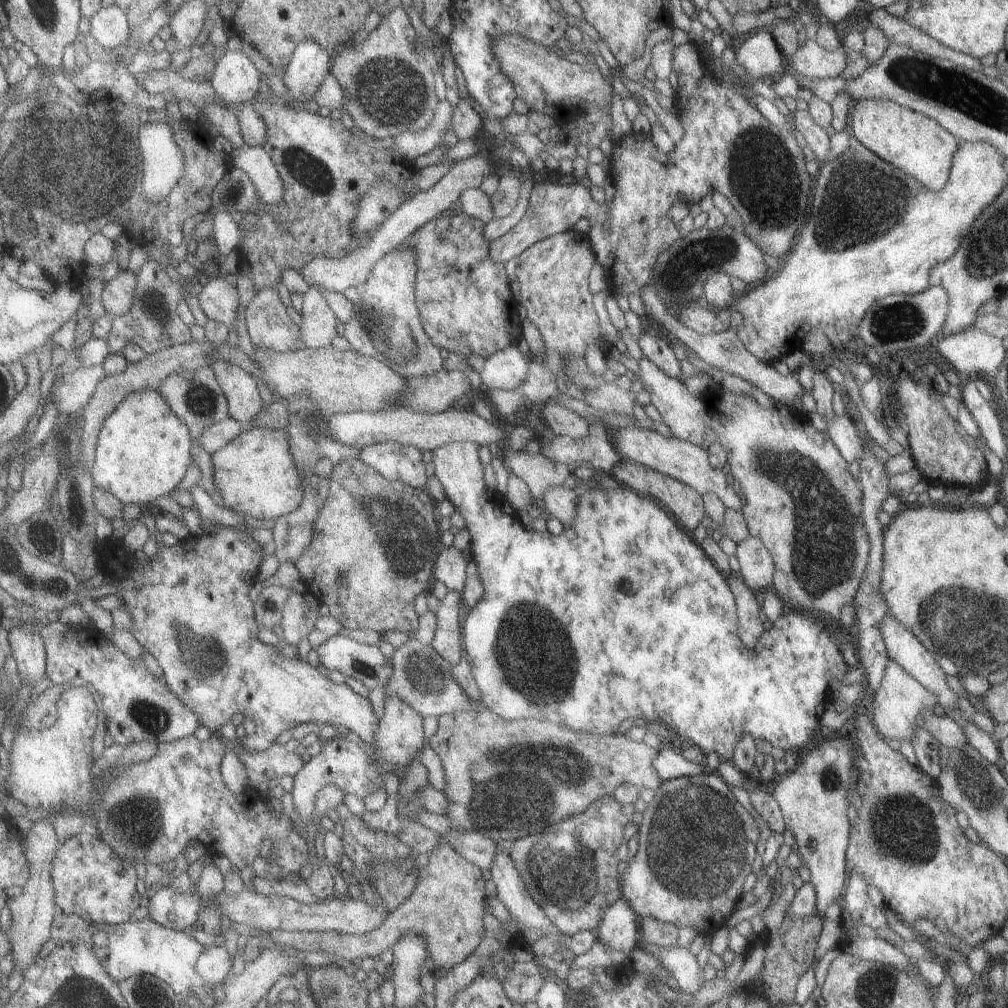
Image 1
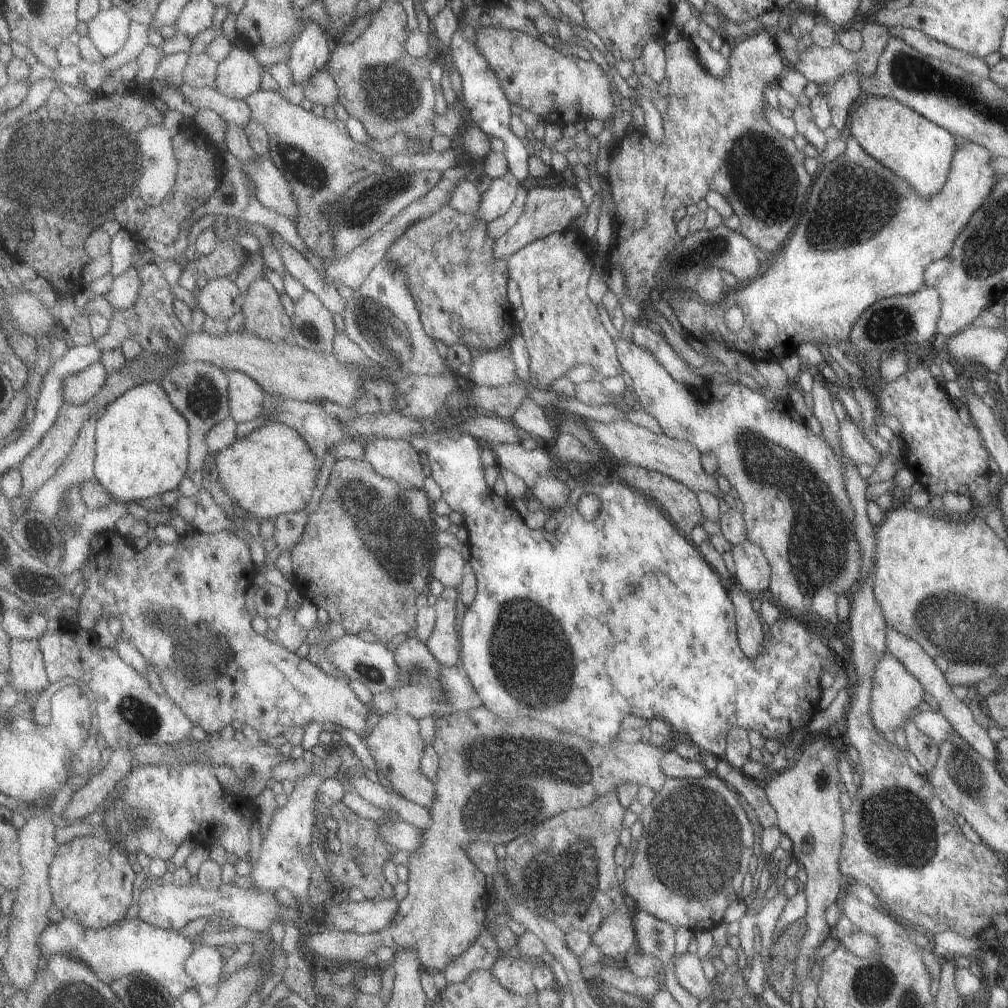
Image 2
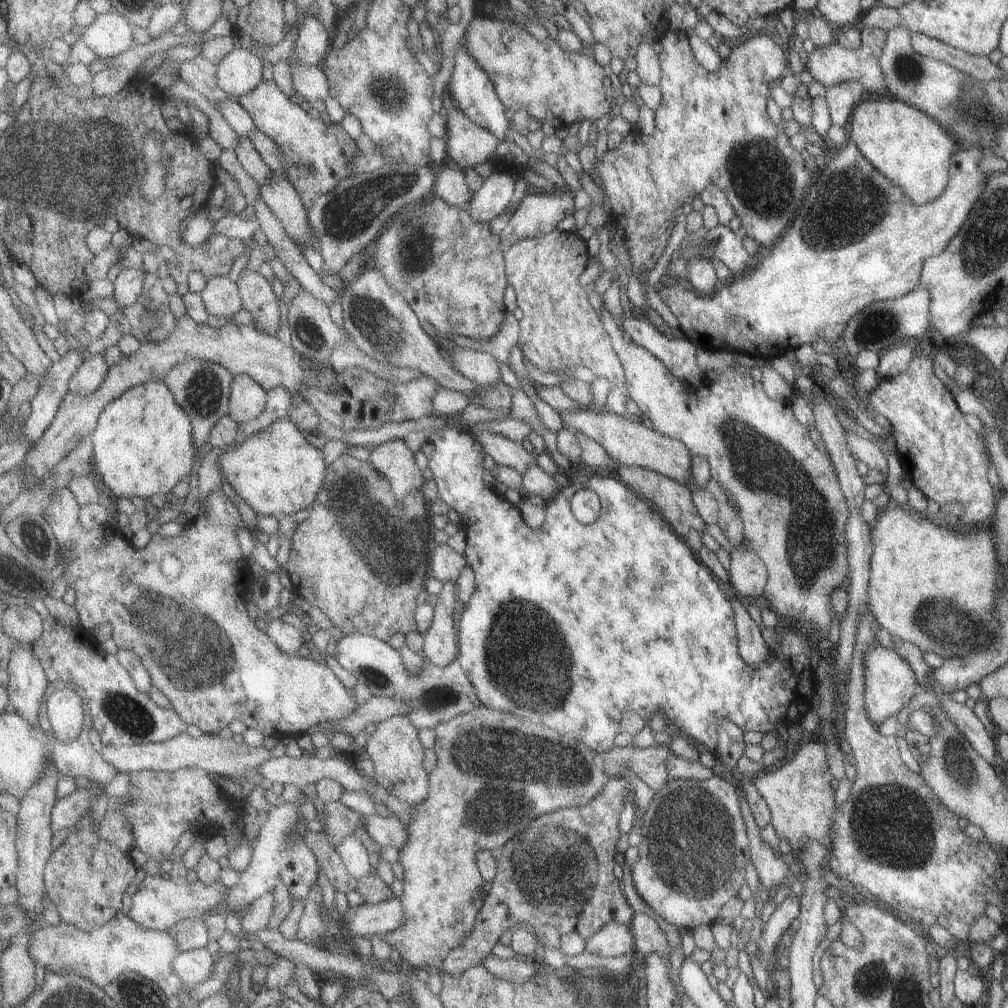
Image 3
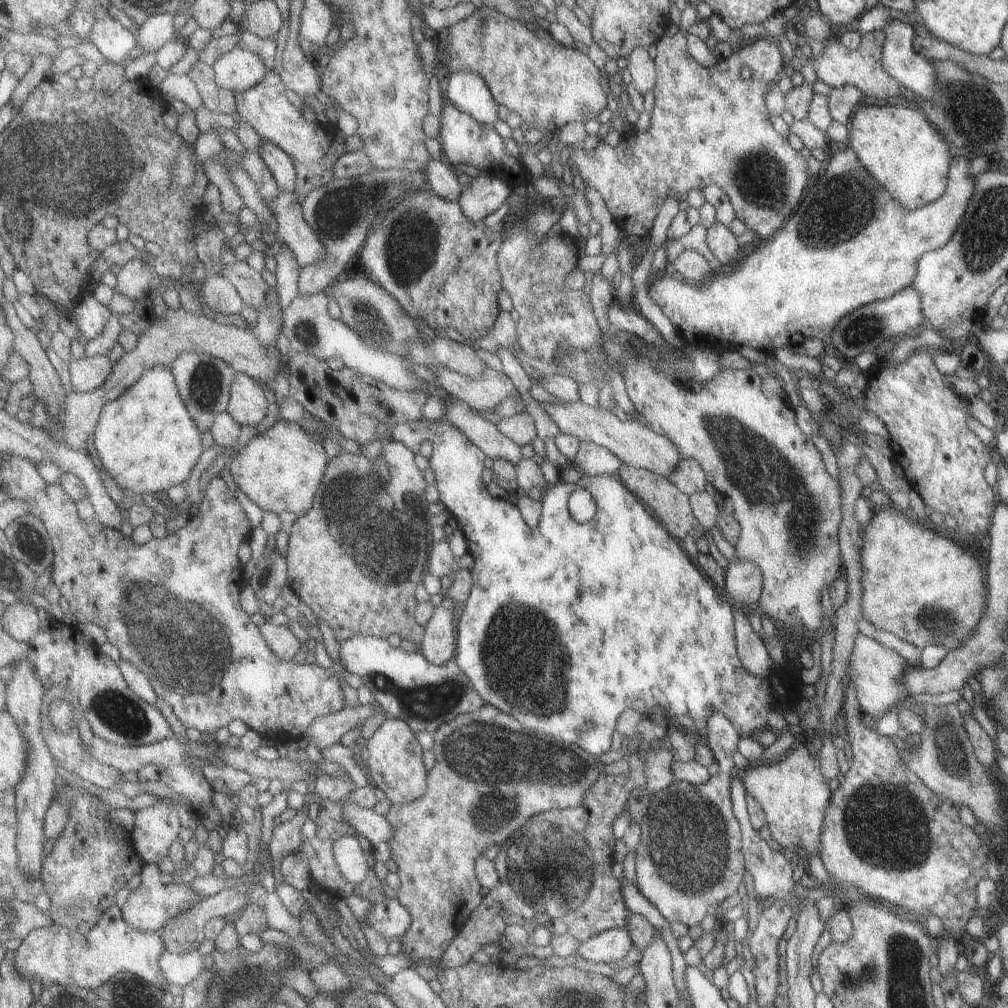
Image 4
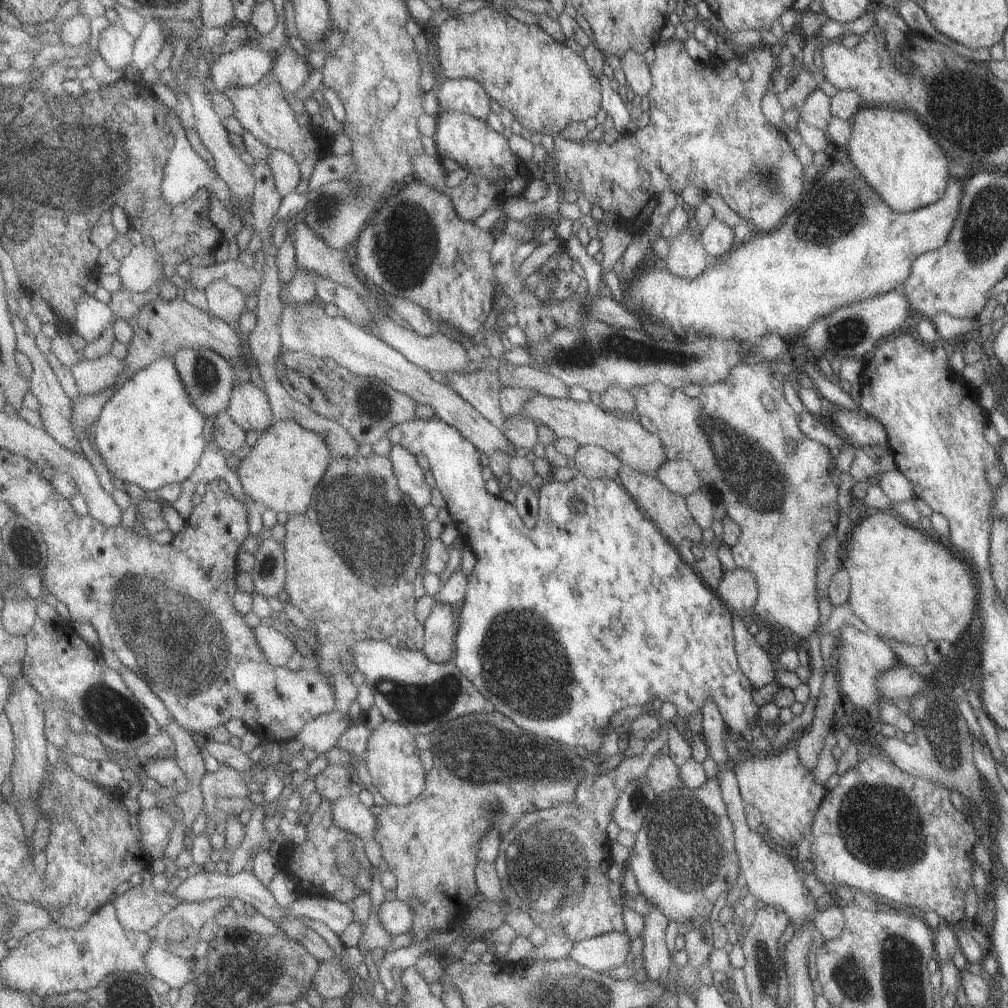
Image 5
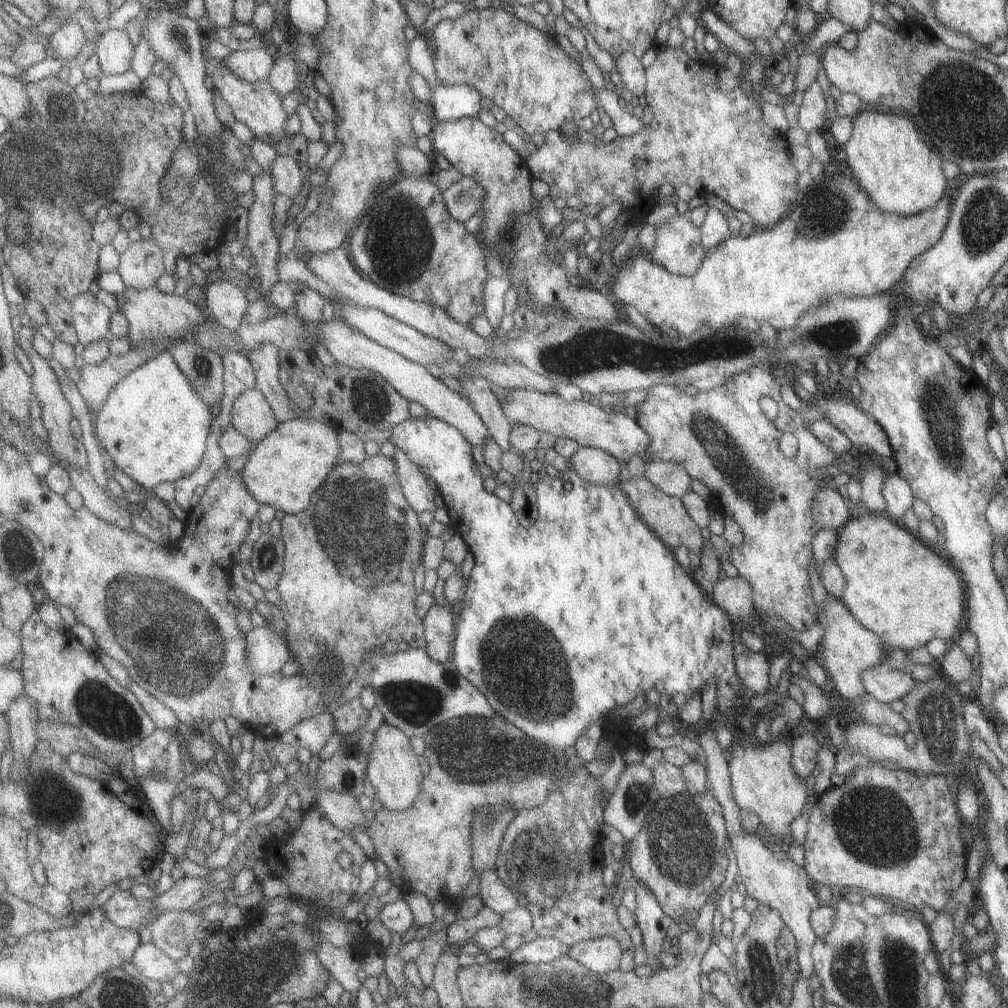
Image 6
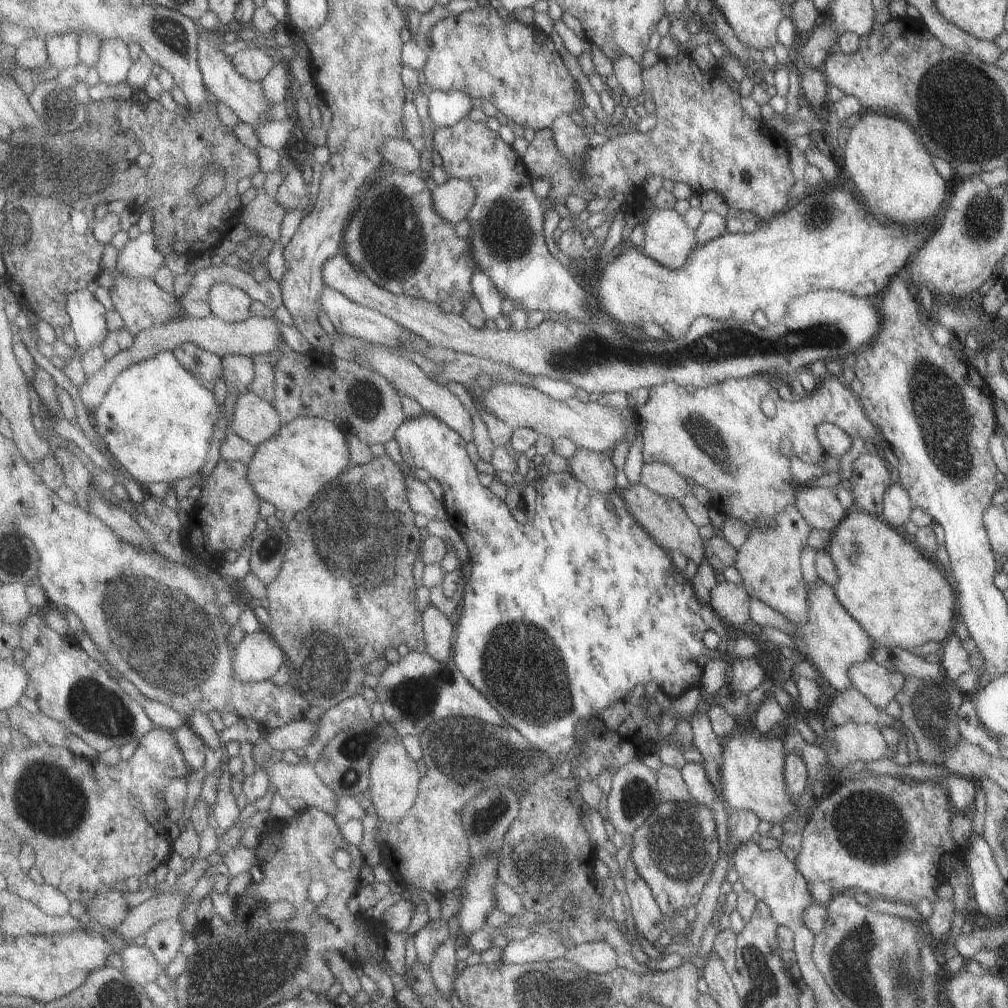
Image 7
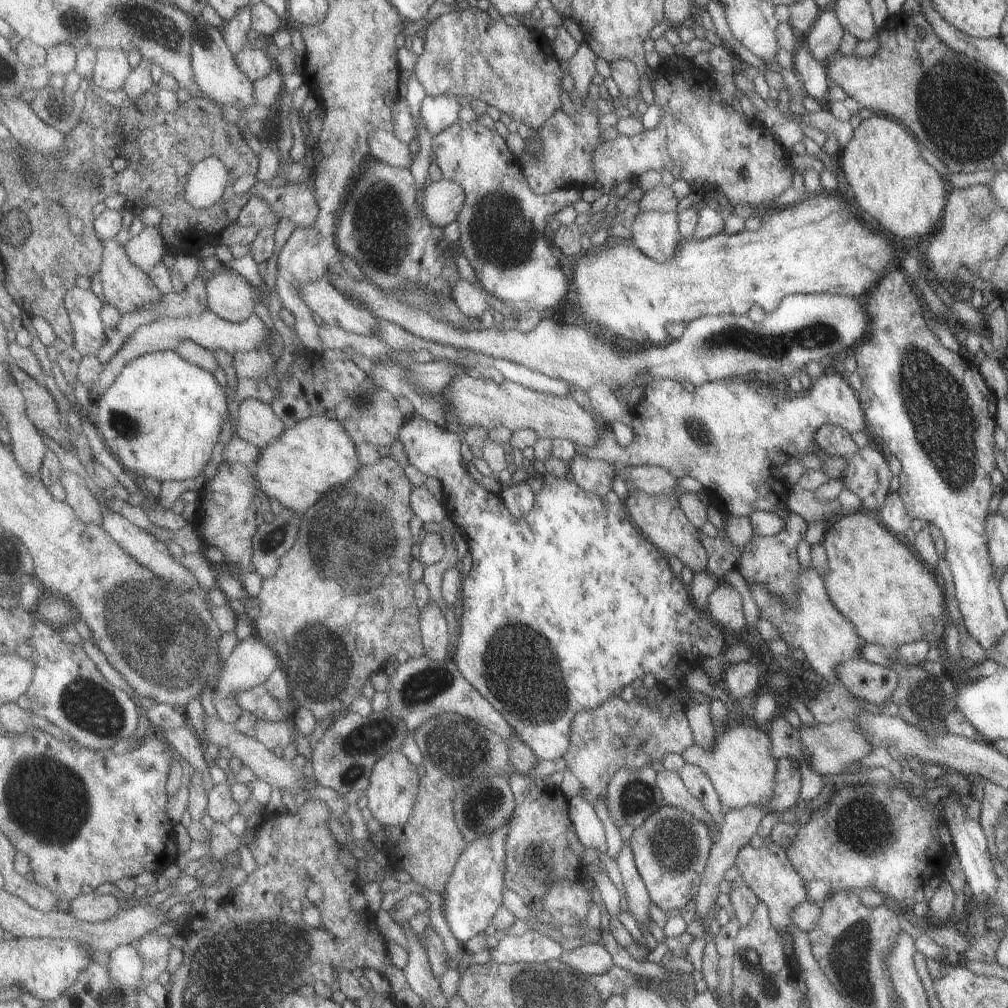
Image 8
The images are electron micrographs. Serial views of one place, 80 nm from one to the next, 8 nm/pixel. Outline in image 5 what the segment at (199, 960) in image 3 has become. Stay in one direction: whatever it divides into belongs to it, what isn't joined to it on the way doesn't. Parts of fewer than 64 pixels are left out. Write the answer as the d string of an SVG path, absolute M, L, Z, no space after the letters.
M155 942L146 954L146 965L153 978L177 989L183 988L189 981L196 980L195 960L194 957L191 959L178 957Z

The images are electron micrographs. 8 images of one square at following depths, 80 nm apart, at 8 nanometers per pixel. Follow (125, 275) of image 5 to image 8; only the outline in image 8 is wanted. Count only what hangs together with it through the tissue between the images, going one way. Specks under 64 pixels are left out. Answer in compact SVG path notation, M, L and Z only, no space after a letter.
M145 227L127 242L125 251L129 260L148 274L151 268L162 262L167 249L164 247L163 234L159 228Z

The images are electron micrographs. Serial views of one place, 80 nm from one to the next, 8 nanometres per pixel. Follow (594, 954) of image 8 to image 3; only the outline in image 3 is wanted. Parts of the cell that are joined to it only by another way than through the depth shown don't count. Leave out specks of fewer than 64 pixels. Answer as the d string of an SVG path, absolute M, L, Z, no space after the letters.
M620 922L607 923L586 944L586 951L598 956L623 956L634 951L635 939L630 925Z

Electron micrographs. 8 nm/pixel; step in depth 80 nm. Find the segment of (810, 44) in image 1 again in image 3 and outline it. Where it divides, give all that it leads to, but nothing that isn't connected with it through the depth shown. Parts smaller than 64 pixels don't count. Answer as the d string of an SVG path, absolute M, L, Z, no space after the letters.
M863 27L860 30L859 46L854 49L843 48L835 40L828 45L815 47L811 52L807 53L807 60L805 60L803 70L812 76L812 80L815 80L815 82L818 82L825 88L833 86L838 82L855 80L867 92L885 95L886 88L878 65L878 56L885 42L886 32L883 29Z

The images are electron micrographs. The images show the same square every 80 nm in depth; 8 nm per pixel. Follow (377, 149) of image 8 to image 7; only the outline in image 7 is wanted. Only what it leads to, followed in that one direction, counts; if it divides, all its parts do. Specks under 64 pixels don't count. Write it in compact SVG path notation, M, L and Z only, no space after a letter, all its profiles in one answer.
M391 138L383 142L379 152L392 168L402 172L415 172L421 168L421 151L417 151L411 141Z

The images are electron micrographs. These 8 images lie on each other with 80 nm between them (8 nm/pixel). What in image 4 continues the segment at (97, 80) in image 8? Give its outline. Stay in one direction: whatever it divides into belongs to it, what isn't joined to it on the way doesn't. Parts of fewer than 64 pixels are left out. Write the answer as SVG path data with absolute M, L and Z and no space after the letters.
M111 16L97 20L93 32L85 40L93 42L107 61L117 64L126 64L131 50L138 44L136 34Z

